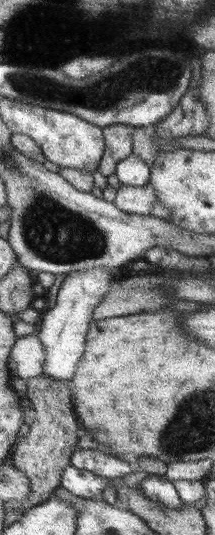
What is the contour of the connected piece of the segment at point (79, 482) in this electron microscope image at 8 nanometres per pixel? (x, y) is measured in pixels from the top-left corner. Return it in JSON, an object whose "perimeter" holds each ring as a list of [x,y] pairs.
{"perimeter":[[[67,466],[61,473],[60,486],[81,498],[93,499],[102,494],[109,484],[113,484],[113,481],[101,478],[89,470],[79,470],[73,466]]]}

